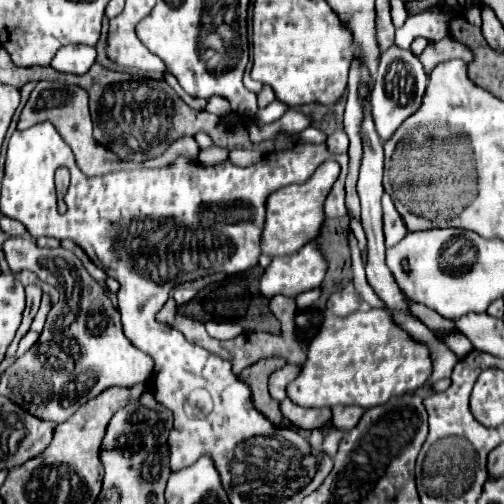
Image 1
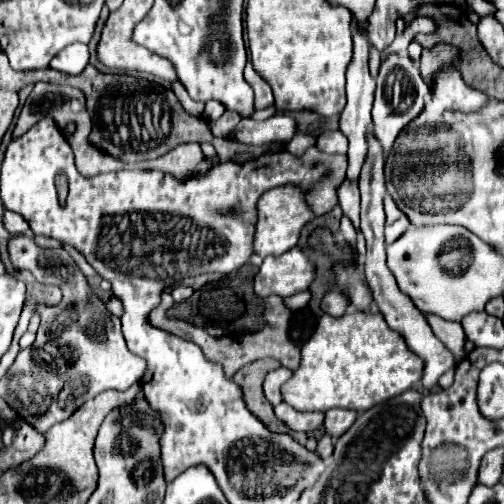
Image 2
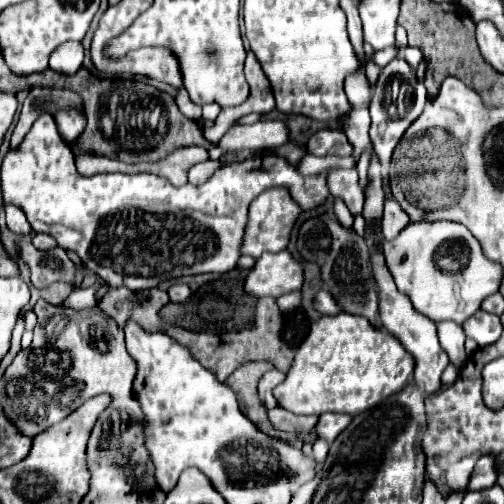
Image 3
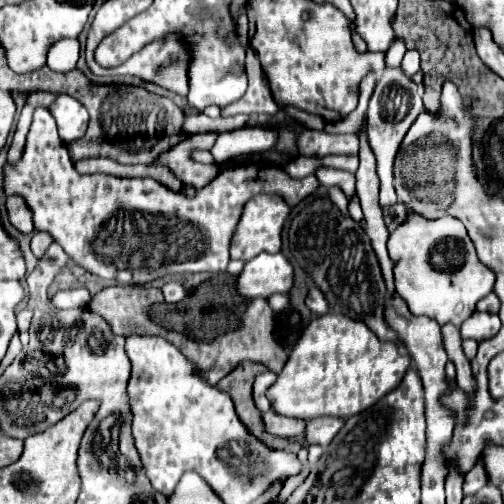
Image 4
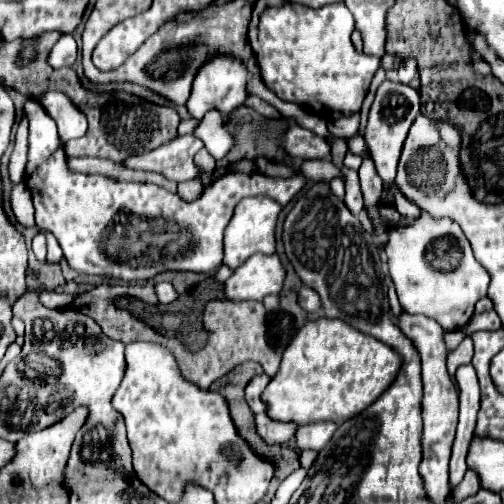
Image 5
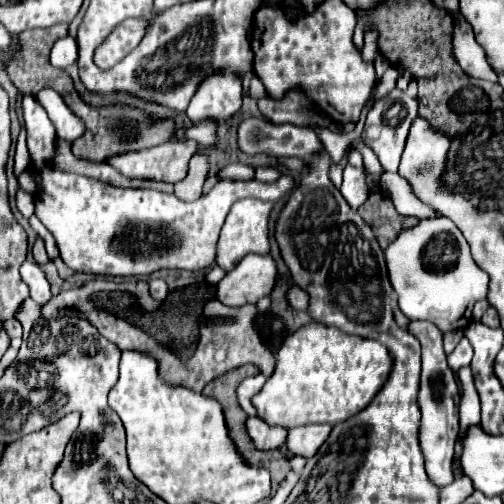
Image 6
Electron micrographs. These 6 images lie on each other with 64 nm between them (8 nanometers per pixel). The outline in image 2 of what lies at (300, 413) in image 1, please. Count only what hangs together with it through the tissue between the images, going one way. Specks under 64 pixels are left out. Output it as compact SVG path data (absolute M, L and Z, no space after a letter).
M280 402L278 406L274 406L274 414L290 430L306 432L306 434L310 434L316 428L320 428L322 426L322 420L324 420L324 414L322 412L296 412L294 408L290 408L284 402Z

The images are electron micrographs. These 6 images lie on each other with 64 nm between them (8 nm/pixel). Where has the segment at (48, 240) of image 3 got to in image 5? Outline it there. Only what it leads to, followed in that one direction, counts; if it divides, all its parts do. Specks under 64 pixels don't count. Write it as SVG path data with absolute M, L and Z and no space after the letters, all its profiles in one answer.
M36 234L34 236L34 240L32 240L32 250L34 250L34 254L36 254L36 258L40 260L40 262L44 262L46 260L46 238L44 238L44 234Z

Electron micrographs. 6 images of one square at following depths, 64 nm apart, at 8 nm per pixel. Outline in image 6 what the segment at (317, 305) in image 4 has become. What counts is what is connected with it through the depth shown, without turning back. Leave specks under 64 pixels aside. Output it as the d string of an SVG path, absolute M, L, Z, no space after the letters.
M290 286L290 288L286 290L286 300L288 300L288 304L290 304L294 310L306 310L306 306L308 306L308 296L306 296L306 292L304 292L302 288L298 288L298 286Z

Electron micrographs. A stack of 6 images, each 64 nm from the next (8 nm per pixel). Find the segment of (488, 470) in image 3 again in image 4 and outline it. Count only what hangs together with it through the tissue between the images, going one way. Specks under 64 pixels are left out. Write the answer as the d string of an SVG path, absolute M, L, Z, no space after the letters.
M476 462L470 468L470 472L466 472L466 476L464 476L464 488L462 490L468 496L468 494L476 494L486 484L488 484L488 476L484 476L484 466L480 462Z

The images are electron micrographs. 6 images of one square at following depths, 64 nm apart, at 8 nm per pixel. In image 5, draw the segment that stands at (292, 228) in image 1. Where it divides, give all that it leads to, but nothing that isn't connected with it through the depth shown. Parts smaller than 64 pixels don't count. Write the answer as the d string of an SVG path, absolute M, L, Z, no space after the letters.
M254 196L254 198L244 198L238 202L234 208L234 216L230 224L224 230L224 260L222 264L236 270L244 260L252 254L274 254L276 252L276 242L274 242L274 230L276 230L276 218L280 214L280 204L272 202L266 196Z

